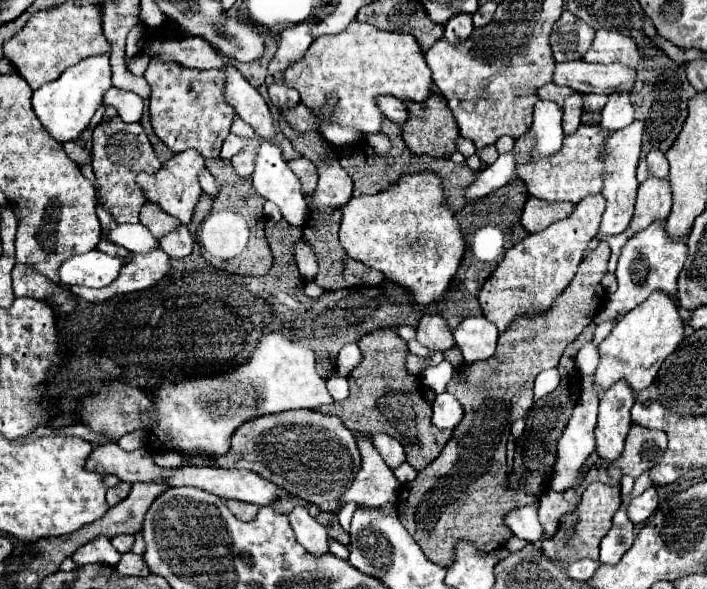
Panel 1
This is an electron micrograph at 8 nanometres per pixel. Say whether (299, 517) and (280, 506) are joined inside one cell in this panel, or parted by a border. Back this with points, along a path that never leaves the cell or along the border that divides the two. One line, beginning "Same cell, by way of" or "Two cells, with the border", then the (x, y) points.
Two cells, with the border (287, 515), (289, 514), (289, 511), (292, 511), (296, 506), (305, 506), (306, 508), (309, 508)

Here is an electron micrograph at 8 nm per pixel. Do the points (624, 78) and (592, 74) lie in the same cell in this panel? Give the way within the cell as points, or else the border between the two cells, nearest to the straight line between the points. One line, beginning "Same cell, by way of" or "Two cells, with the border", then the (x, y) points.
Same cell, by way of (608, 78)

